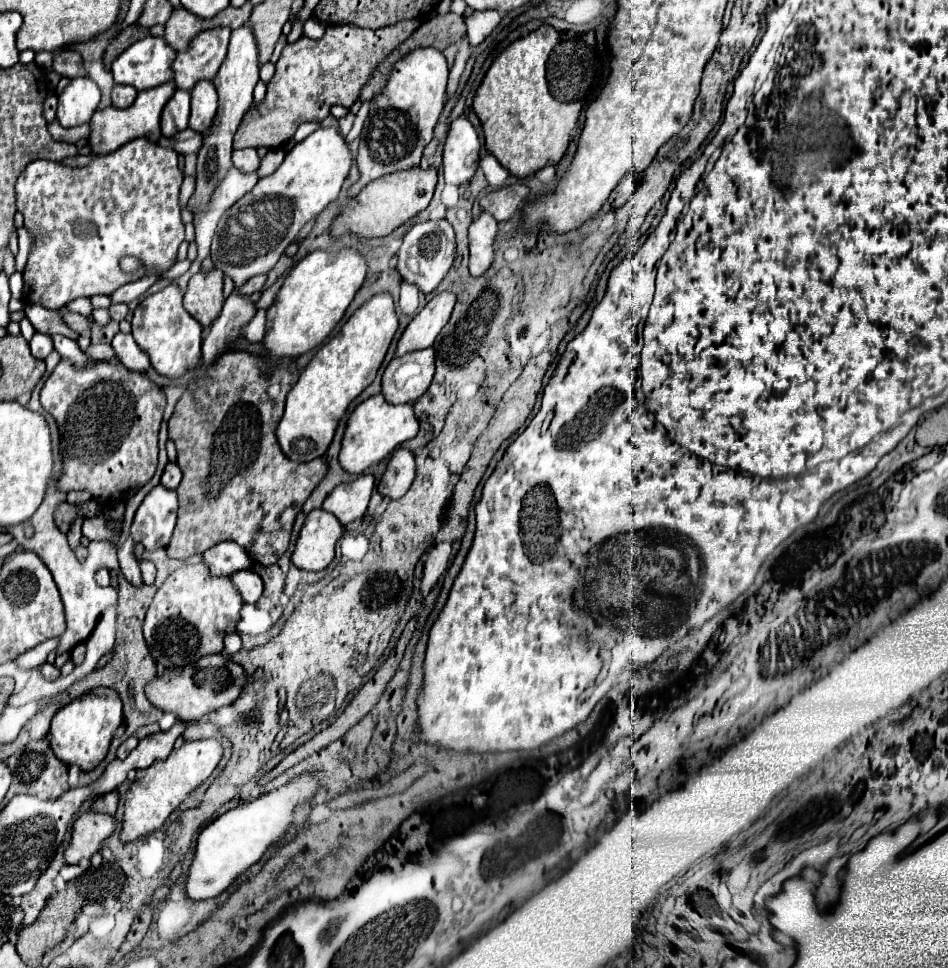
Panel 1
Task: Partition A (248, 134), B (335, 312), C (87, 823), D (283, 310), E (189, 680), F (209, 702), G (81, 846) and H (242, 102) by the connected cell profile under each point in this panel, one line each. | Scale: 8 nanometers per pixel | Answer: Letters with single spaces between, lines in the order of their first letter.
A
B D
C G
E F
H

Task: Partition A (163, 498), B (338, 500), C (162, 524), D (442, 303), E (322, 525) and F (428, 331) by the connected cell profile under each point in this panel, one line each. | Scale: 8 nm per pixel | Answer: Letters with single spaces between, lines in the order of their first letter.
A C
B
D F
E

